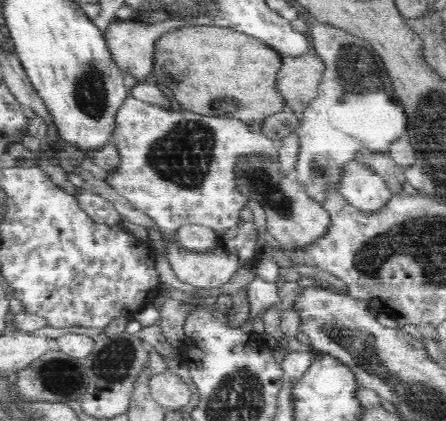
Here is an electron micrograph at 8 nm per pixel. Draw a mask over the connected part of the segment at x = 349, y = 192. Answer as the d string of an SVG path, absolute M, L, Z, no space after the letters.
M357 160L351 161L344 169L338 192L349 205L363 213L379 211L387 205L392 195L386 181Z

